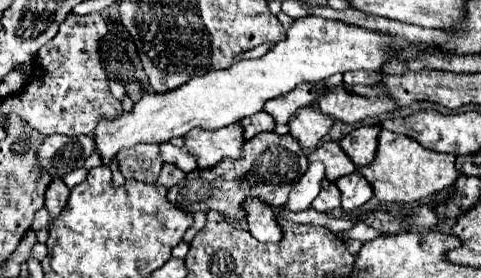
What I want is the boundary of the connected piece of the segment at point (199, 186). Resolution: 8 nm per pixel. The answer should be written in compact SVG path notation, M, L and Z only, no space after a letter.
M273 131L261 133L245 143L241 159L225 159L211 169L195 169L187 173L181 183L169 189L169 201L189 213L217 209L225 217L241 219L241 205L247 197L259 197L273 207L283 207L289 199L293 183L301 179L307 165L305 151L291 135L277 135Z

